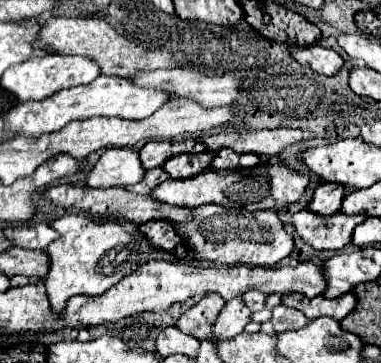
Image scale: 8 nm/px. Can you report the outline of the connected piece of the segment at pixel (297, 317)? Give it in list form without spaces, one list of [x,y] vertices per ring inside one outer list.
[[[278,305],[278,307],[272,311],[272,319],[270,319],[270,323],[274,325],[276,333],[284,333],[284,331],[294,331],[294,329],[304,327],[304,325],[308,323],[308,319],[304,317],[304,313],[296,311],[296,309]]]

